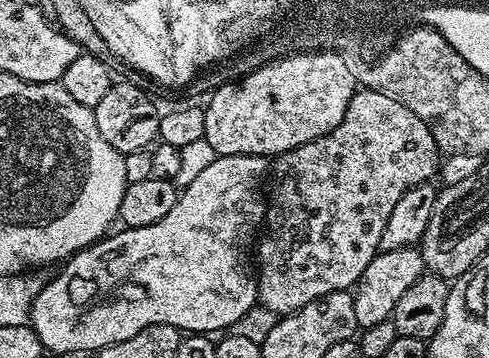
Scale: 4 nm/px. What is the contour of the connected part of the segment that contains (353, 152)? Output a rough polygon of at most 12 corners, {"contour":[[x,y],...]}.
{"contour":[[355,89],[344,120],[277,155],[256,242],[279,316],[350,290],[430,127]]}

